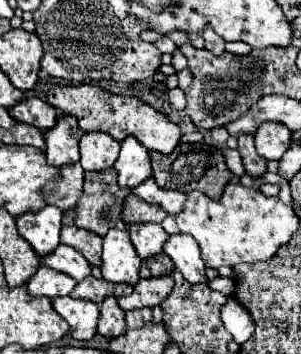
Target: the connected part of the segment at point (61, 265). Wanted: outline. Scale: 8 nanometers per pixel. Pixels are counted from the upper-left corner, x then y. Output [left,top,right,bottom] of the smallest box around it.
[43,244,91,282]

